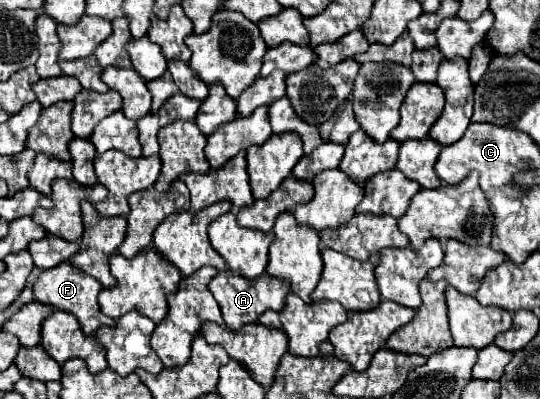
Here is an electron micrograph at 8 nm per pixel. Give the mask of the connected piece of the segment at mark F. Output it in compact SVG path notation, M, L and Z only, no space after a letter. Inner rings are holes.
M62 263L62 265L54 267L54 269L42 271L40 277L38 277L36 283L34 283L34 297L36 297L40 303L52 305L56 311L66 311L66 313L74 315L74 317L78 319L80 329L82 329L84 335L94 335L94 331L96 331L98 327L102 327L102 325L108 325L108 327L114 325L114 319L106 319L106 315L102 315L102 313L98 311L96 297L98 297L100 291L102 291L102 285L100 285L94 277L90 277L90 275L86 275L86 273L82 273L82 271L78 271L78 269L72 267L70 263Z

